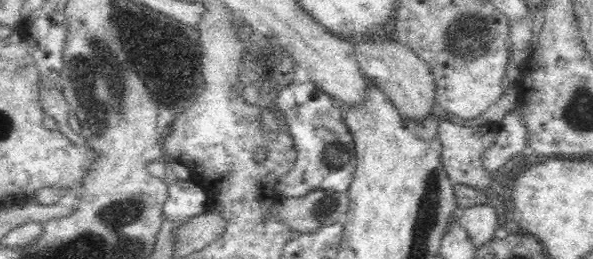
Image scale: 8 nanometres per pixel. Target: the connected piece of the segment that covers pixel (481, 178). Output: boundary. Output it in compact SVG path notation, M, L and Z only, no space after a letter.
M443 120L437 128L439 140L441 140L441 162L445 166L445 172L451 176L453 182L465 184L471 188L487 188L493 182L493 172L483 168L483 152L491 148L493 138L497 136L501 128L493 124L483 124L483 126L461 126L459 122L447 122Z

